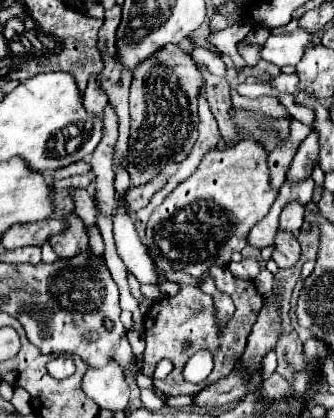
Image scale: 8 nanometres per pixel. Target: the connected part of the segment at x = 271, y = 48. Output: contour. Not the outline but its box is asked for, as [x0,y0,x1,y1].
[262,27,314,67]

